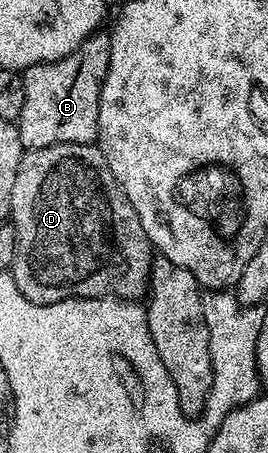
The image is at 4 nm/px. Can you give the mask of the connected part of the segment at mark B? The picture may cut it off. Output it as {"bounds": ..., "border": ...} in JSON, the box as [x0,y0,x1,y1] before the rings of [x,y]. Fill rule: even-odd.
{"bounds":[18,30,111,149],"border":[[[97,30],[87,36],[66,58],[23,69],[26,103],[18,121],[25,149],[49,148],[59,144],[91,144],[98,136],[98,106],[110,66],[111,35]]]}

